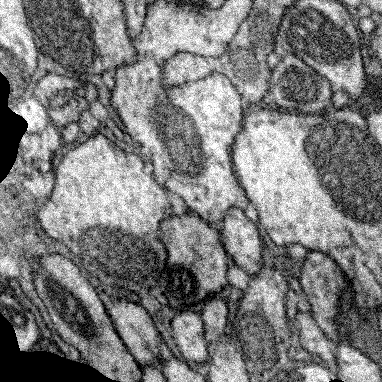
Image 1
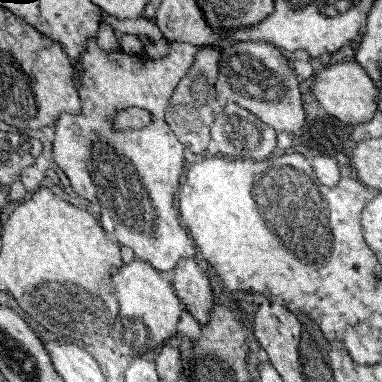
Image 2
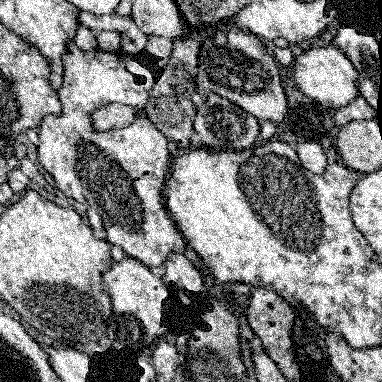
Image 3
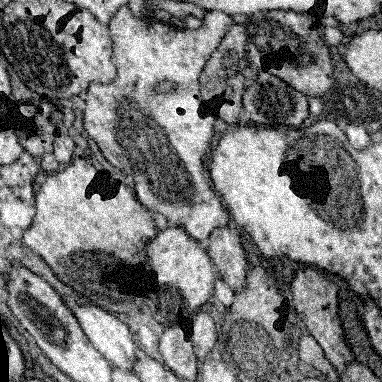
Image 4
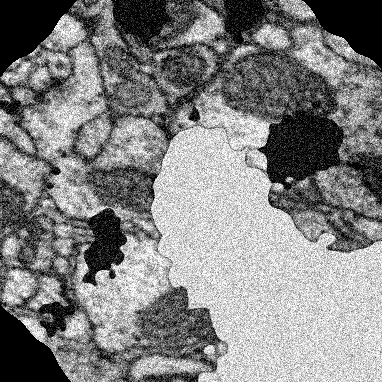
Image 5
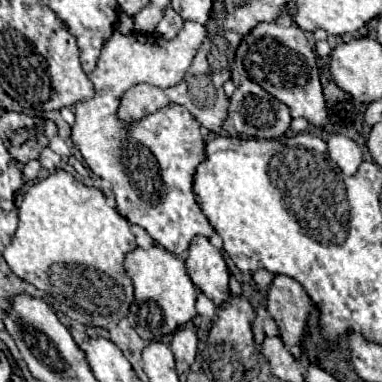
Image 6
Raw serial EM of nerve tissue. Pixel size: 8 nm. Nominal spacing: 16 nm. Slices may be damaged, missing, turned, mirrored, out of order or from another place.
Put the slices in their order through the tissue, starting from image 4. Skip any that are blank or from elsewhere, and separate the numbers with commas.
4, 2, 3, 5, 1, 6

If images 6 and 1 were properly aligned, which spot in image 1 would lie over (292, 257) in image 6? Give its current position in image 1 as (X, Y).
(327, 232)

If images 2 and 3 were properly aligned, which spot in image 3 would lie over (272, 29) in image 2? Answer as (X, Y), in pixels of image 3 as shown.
(249, 18)

